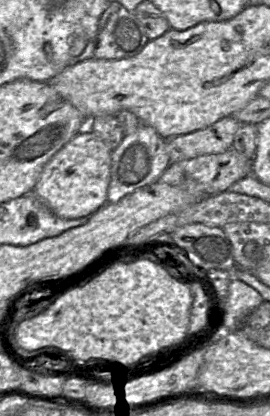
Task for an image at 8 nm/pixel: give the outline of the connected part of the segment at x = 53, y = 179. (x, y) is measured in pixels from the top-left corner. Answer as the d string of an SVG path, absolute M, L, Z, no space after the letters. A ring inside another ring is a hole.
M86 126L45 164L32 193L59 217L90 217L108 202L111 152L112 150Z

